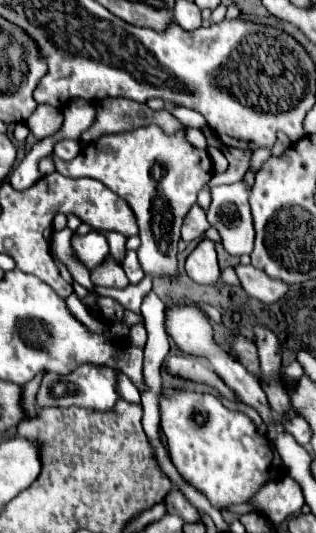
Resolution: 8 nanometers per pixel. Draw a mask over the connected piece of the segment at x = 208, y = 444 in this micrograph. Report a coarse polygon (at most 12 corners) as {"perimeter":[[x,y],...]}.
{"perimeter":[[162,392],[170,458],[214,508],[282,460],[214,394]]}

